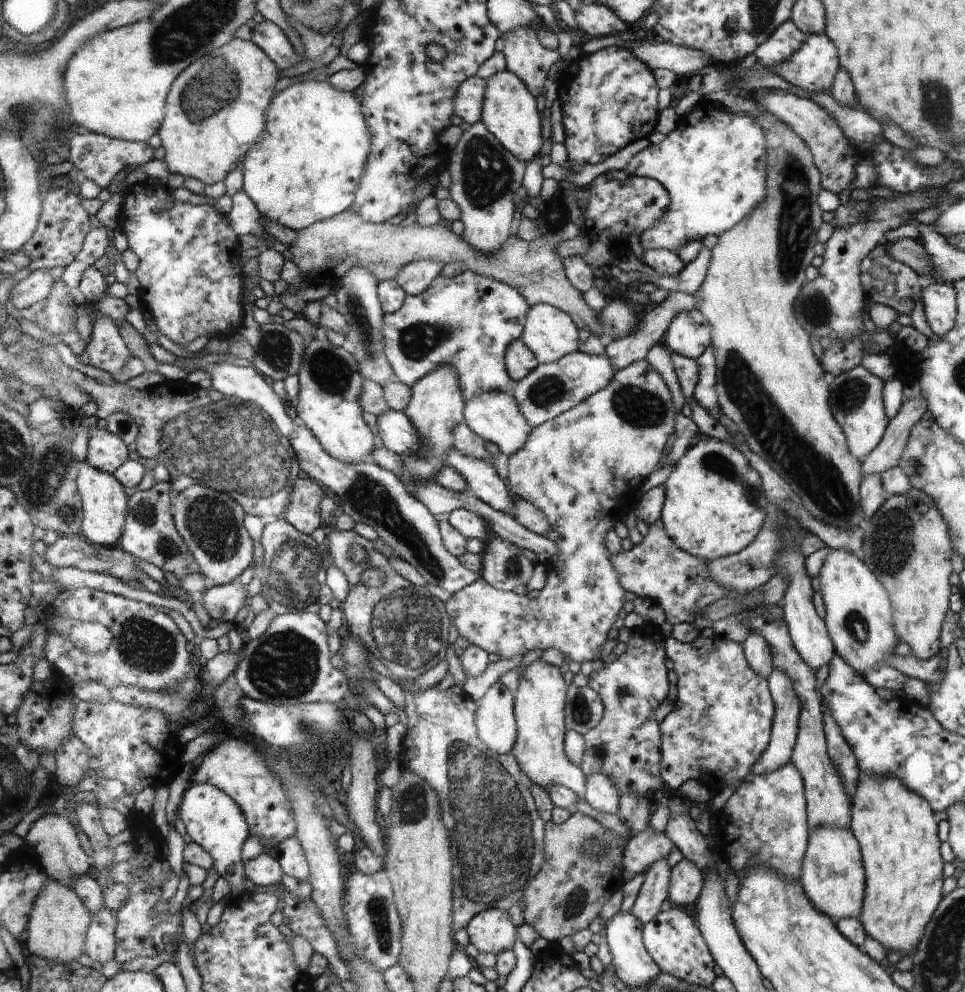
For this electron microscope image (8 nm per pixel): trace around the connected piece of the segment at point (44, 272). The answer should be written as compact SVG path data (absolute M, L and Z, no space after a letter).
M52 268L33 271L27 278L21 280L12 292L11 304L20 310L32 308L34 304L45 303L58 282L51 272Z

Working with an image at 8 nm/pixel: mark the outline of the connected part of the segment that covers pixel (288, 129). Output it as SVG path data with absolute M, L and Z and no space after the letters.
M306 80L288 86L272 98L260 142L244 159L243 186L258 212L270 222L299 231L351 208L372 151L371 131L354 92L340 91L330 81Z

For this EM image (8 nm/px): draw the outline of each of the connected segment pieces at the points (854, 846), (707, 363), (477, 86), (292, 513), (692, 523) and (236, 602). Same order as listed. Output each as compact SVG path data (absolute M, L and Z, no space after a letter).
M820 826L808 837L800 882L812 906L837 921L841 918L860 918L867 892L867 874L863 866L862 848L851 831L844 828Z
M712 345L708 346L704 354L697 358L698 366L700 366L700 374L698 374L698 382L694 391L694 398L698 404L708 409L708 414L718 421L720 416L720 404L715 390L716 361L714 358L714 349Z
M471 76L460 85L455 98L455 112L465 123L476 124L483 117L484 93L487 89L486 79Z
M298 478L291 492L291 502L288 502L282 518L296 530L311 535L320 528L320 502L324 498L324 490L310 478Z
M712 438L701 440L689 447L678 464L674 466L663 487L665 499L661 521L664 532L678 548L707 562L746 549L762 532L768 509L771 507L763 491L763 479L752 468L746 454L728 442Z
M209 584L203 596L203 606L216 620L235 622L238 612L248 607L248 592L241 587L231 585L213 586Z

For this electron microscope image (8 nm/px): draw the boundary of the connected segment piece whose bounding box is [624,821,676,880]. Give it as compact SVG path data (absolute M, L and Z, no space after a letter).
M650 821L646 830L630 838L626 846L624 850L626 880L634 878L636 874L642 874L653 862L662 860L662 857L667 858L676 848L676 844L666 836L665 830L655 831Z

